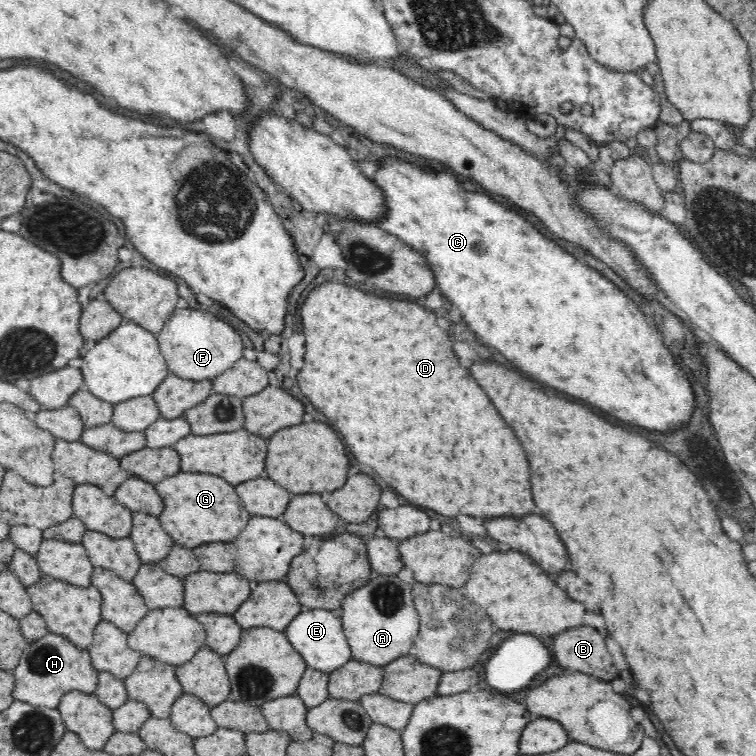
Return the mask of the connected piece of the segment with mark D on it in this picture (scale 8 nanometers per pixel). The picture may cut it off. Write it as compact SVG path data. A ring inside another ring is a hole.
M324 282L316 288L312 288L302 304L302 332L306 336L306 356L304 356L304 368L297 375L298 386L302 394L312 402L316 410L320 410L330 420L334 430L340 432L346 446L358 458L358 462L372 466L372 470L386 480L396 492L400 492L402 498L408 502L430 508L442 516L456 516L456 514L468 514L468 516L482 516L482 518L494 518L494 516L526 516L534 510L532 490L530 490L530 472L528 472L528 460L524 456L524 450L520 448L520 442L516 440L516 434L508 424L504 424L504 418L496 408L492 408L492 402L488 396L484 396L484 390L476 384L472 374L460 366L460 360L452 348L452 340L446 330L438 326L436 314L430 310L418 306L416 302L406 300L392 300L392 298L380 298L376 294L362 292L358 288L350 288L340 282Z

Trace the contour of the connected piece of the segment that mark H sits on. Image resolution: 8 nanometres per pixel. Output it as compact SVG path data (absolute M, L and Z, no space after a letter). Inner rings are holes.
M50 632L25 645L12 673L12 696L35 707L56 708L61 696L70 691L93 694L98 682L98 671L92 666L87 649L74 647L65 636Z

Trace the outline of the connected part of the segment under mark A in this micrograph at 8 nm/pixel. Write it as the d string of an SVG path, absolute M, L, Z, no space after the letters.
M373 573L361 588L345 594L337 609L352 658L383 667L397 657L411 654L420 628L419 611L412 596L413 585L397 576Z

